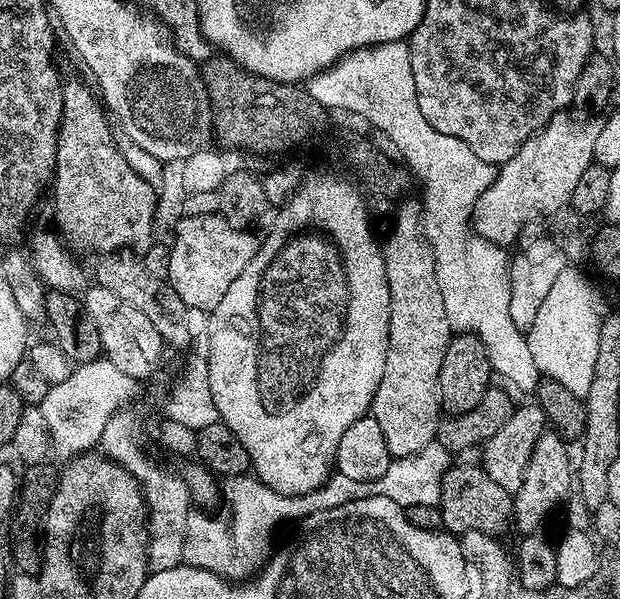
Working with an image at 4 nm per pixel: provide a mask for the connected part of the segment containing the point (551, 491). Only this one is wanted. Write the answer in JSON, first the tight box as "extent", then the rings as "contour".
{"extent":[512,430,574,534],"contour":[[[545,430],[538,438],[534,450],[528,459],[528,465],[525,468],[525,476],[522,478],[521,488],[512,496],[512,520],[514,528],[520,531],[520,534],[536,534],[541,531],[540,523],[552,512],[555,504],[560,504],[568,496],[568,491],[574,488],[574,460],[568,457],[569,445],[554,430]]]}

